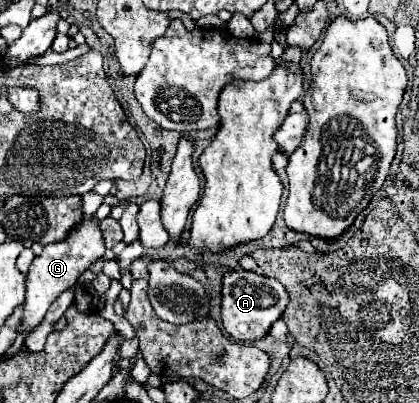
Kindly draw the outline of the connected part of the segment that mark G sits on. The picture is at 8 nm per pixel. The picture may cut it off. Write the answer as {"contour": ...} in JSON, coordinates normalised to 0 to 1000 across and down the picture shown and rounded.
{"contour":[[[200,543],[177,573],[167,573],[167,588],[148,603],[124,603],[110,608],[105,623],[76,648],[67,682],[62,682],[62,757],[57,757],[57,777],[48,792],[48,806],[38,811],[43,826],[72,826],[81,821],[81,811],[105,792],[115,762],[138,742],[143,727],[172,717],[186,697],[186,687],[234,643],[248,638],[248,593],[243,578],[234,568],[229,543]]]}

